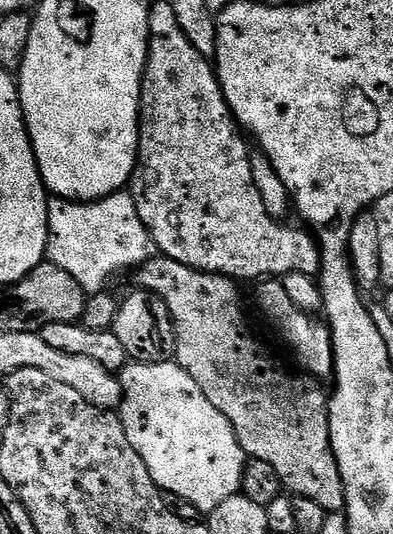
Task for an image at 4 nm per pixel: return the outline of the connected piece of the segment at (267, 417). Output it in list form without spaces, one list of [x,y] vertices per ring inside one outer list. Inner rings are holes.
[[[155,255],[149,261],[145,261],[142,265],[137,266],[135,270],[137,276],[137,285],[146,289],[148,293],[159,295],[159,299],[163,299],[167,303],[167,311],[171,311],[171,319],[175,327],[175,335],[177,336],[177,355],[176,364],[183,367],[183,371],[187,371],[187,375],[191,375],[191,379],[195,379],[195,383],[199,383],[199,387],[203,391],[203,395],[207,395],[207,399],[211,399],[213,406],[223,414],[227,420],[233,424],[235,435],[239,439],[239,443],[243,447],[246,458],[262,461],[269,464],[279,475],[282,486],[293,497],[306,497],[307,499],[315,499],[315,503],[319,503],[319,507],[323,507],[328,513],[339,513],[345,507],[345,488],[343,487],[343,475],[339,475],[339,463],[335,459],[335,451],[331,447],[331,427],[329,426],[329,397],[320,389],[318,382],[308,375],[300,375],[296,377],[293,373],[288,373],[283,366],[277,365],[277,361],[271,354],[265,353],[265,349],[259,342],[253,338],[253,333],[249,330],[249,321],[245,318],[245,305],[241,302],[241,293],[238,282],[231,277],[225,277],[222,273],[204,273],[198,269],[187,267],[183,263],[179,263],[175,259],[164,255]]]

